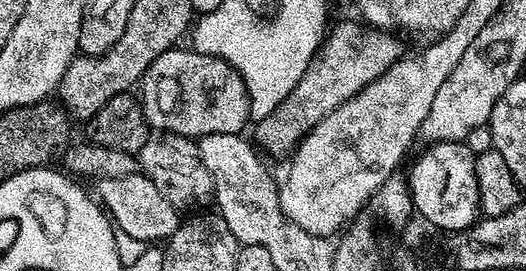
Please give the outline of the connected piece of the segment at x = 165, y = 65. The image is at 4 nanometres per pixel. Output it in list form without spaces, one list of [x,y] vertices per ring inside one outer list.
[[[172,48],[157,56],[143,73],[141,87],[141,105],[147,117],[148,127],[163,134],[180,134],[183,137],[198,140],[210,134],[237,134],[246,131],[251,118],[251,97],[247,95],[247,86],[243,77],[225,60],[201,54],[194,48],[181,50]]]

